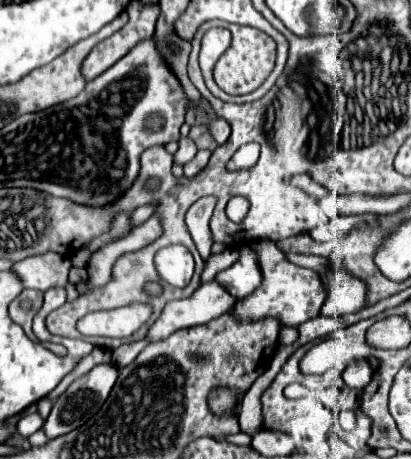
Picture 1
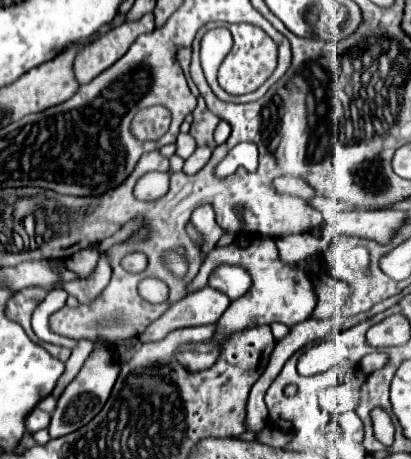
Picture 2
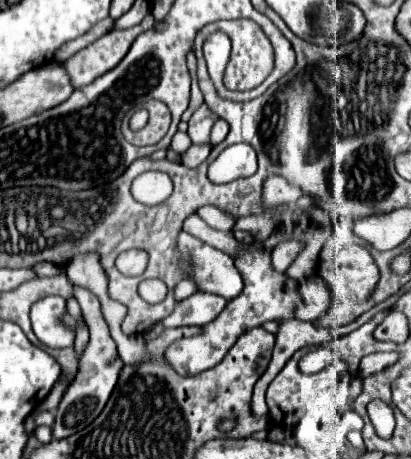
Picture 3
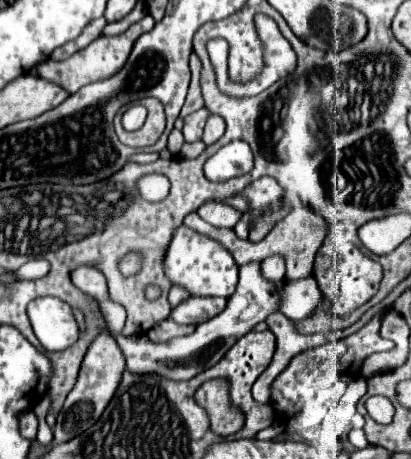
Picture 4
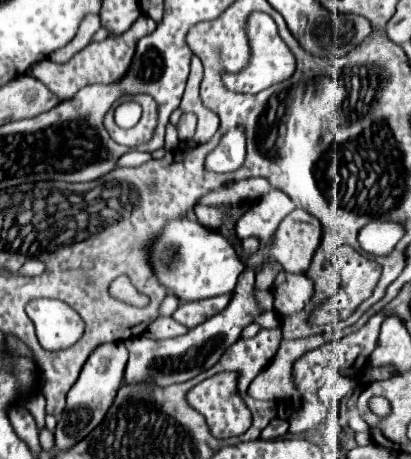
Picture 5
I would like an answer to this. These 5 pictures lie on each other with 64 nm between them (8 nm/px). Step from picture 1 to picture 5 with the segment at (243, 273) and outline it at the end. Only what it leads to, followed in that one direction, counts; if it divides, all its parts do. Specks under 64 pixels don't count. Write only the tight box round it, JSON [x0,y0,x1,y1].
[152,218,244,302]

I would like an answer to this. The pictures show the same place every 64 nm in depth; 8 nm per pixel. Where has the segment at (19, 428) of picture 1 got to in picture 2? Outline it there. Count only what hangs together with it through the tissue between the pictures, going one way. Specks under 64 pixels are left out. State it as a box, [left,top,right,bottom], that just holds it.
[24,408,50,434]

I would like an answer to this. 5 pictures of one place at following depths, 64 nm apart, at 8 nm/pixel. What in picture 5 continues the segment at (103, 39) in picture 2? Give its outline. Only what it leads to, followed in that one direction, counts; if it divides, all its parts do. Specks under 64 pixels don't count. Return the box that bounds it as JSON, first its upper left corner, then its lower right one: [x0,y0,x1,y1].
[30,18,156,102]

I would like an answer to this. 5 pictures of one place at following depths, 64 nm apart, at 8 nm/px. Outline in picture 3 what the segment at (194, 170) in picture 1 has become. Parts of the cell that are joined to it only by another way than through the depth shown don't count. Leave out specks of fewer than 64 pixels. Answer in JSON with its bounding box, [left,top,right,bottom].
[182,144,212,168]

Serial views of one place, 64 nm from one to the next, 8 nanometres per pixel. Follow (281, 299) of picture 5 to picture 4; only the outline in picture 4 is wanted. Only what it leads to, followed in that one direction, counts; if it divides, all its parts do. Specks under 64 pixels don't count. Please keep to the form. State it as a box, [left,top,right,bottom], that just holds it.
[280,276,322,320]

